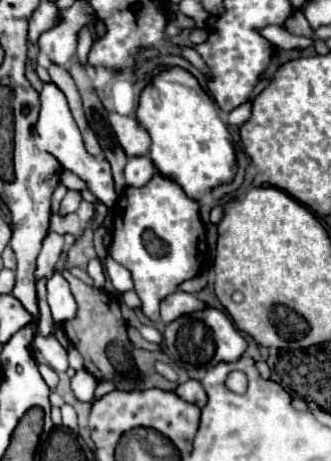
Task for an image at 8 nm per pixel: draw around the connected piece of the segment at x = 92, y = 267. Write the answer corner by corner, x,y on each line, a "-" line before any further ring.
92,259
90,263
88,263
88,275
94,279
94,285
98,287
98,289
102,289
104,287
104,269
102,269
102,263
98,261
98,259

